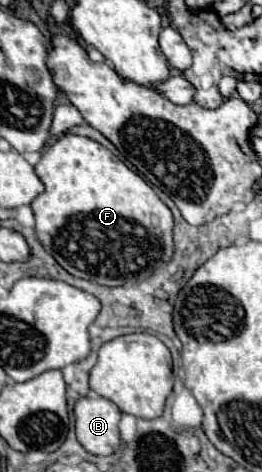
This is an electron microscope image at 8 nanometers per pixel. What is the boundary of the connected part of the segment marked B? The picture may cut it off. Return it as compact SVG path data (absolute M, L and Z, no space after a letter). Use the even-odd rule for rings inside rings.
M81 398L75 406L75 432L81 446L99 456L111 456L121 446L121 410L107 398Z

